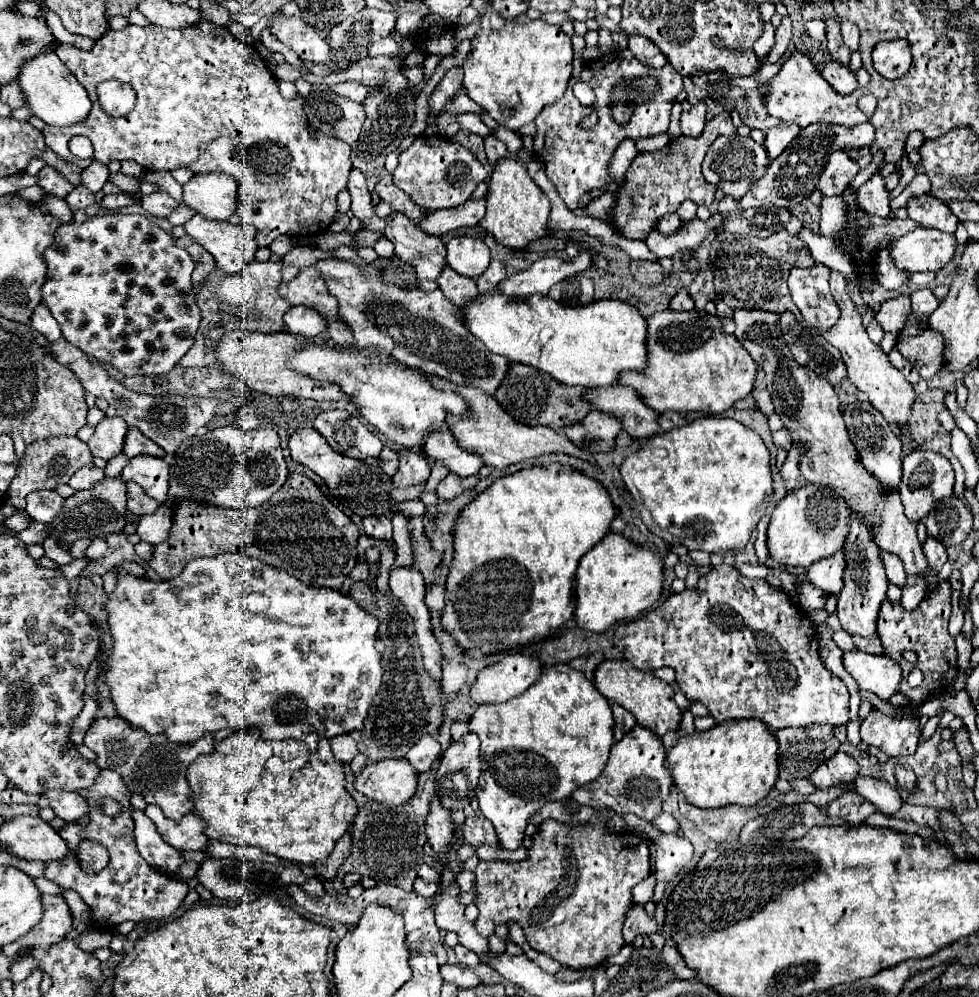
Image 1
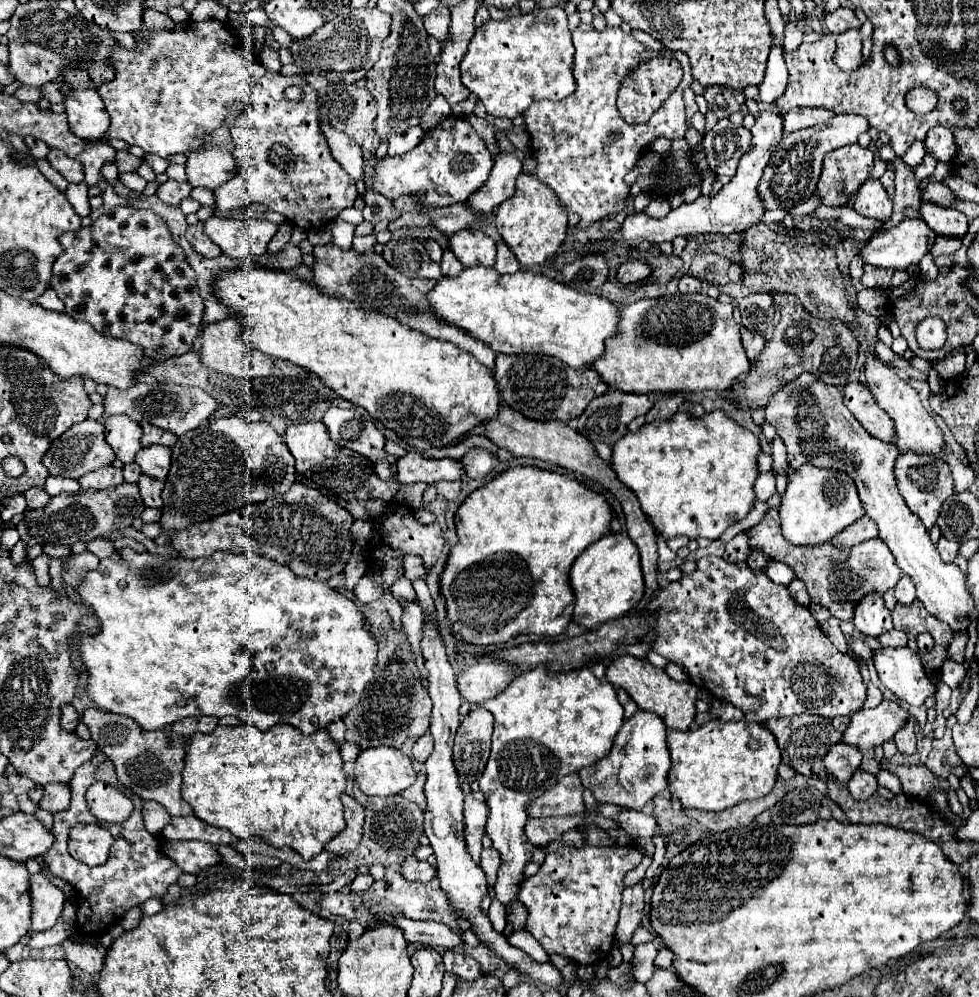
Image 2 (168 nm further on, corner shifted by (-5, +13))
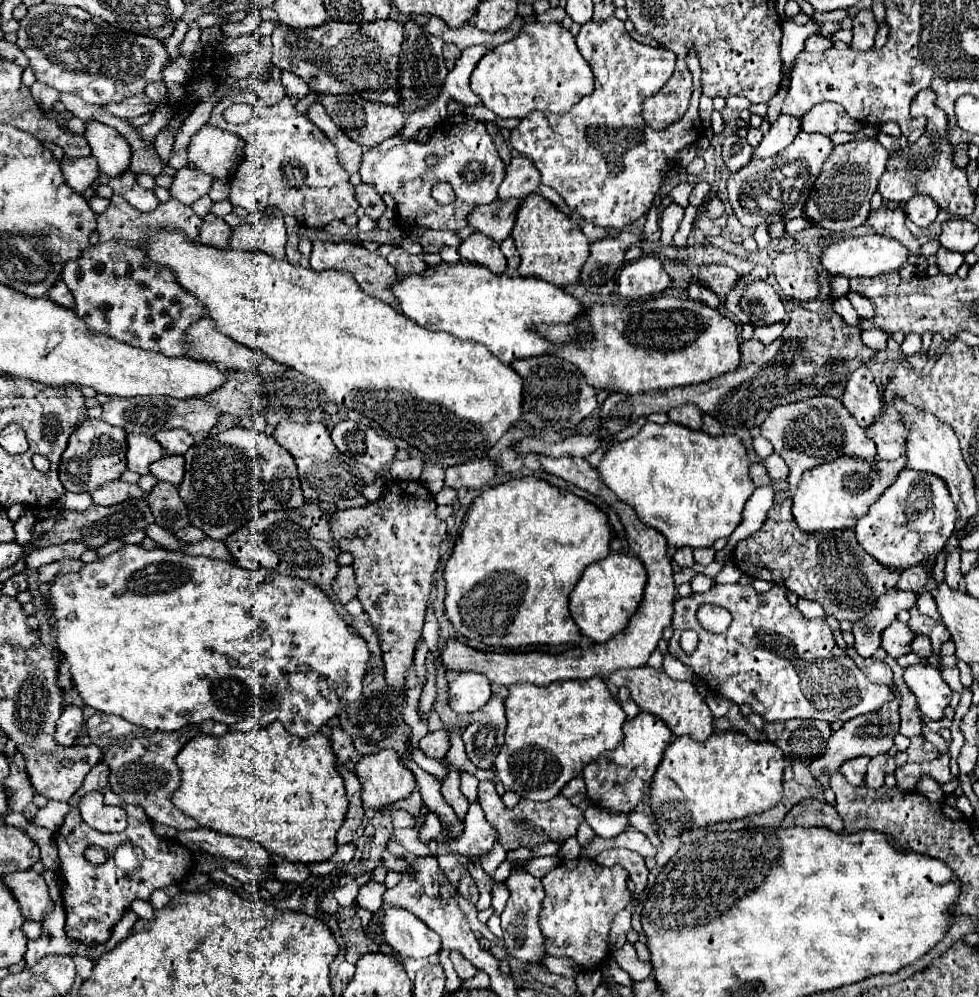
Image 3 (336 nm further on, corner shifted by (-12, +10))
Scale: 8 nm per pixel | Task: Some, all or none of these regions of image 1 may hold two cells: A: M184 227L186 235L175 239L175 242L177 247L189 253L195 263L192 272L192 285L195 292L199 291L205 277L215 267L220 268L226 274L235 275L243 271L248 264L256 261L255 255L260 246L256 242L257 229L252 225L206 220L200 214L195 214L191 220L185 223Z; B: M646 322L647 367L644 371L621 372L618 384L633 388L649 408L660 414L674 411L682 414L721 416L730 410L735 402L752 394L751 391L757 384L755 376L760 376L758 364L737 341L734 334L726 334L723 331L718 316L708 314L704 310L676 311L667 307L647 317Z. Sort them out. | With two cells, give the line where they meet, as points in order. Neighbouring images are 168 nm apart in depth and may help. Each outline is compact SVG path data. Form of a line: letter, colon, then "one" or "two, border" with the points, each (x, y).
A: two, border (186, 235), (190, 235), (210, 254), (216, 266)
B: one

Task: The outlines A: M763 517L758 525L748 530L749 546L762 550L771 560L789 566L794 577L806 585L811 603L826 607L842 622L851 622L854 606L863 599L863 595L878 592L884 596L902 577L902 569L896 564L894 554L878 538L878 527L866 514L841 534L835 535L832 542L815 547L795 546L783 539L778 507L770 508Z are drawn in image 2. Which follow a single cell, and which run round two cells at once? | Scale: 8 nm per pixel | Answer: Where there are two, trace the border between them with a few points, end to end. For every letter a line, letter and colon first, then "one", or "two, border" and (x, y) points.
A: two, border (877, 538), (869, 538), (852, 545), (848, 549), (831, 543)

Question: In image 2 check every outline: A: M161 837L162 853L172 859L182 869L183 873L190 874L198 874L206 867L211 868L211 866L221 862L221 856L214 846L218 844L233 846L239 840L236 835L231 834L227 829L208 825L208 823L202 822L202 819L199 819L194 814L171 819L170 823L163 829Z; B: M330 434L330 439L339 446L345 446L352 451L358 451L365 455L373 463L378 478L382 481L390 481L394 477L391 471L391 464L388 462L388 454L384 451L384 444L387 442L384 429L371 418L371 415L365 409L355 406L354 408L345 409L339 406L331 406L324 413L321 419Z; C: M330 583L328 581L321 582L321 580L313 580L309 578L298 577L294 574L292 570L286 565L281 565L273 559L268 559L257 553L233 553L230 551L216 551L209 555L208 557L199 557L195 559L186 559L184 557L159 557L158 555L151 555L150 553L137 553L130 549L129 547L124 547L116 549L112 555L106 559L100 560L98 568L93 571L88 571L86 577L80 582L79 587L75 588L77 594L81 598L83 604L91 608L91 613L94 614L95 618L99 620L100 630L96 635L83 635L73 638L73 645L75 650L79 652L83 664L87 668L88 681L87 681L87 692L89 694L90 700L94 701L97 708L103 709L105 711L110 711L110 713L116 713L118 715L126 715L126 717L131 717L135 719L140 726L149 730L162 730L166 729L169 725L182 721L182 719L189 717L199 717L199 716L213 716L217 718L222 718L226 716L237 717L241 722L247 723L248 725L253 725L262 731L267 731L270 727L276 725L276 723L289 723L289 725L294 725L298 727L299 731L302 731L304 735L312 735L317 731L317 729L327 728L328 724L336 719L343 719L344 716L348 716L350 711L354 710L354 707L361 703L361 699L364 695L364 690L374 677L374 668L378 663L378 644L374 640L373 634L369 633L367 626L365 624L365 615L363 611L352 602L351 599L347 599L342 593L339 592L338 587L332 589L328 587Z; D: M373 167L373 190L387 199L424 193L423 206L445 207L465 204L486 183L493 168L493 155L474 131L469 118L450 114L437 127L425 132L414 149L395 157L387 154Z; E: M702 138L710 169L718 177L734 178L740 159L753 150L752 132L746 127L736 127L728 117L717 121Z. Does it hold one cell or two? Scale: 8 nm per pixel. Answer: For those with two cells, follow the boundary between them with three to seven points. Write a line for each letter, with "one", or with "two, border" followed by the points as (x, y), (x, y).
A: two, border (162, 839), (184, 841), (197, 839), (210, 843), (213, 846)
B: one
C: one
D: one
E: one

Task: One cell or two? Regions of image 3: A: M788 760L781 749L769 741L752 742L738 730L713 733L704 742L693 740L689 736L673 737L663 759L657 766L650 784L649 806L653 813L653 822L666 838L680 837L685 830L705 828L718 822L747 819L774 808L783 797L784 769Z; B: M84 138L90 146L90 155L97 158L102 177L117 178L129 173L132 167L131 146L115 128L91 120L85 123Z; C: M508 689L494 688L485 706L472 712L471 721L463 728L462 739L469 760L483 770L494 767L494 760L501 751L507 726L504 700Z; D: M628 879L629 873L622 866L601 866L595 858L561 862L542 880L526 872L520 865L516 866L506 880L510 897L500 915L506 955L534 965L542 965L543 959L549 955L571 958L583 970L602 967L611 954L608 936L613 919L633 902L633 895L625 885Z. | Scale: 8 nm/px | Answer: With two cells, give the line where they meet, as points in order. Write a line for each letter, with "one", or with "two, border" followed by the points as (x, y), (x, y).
A: one
B: one
C: one
D: two, border (542, 880), (544, 898), (538, 913), (538, 924), (544, 938), (546, 954)

